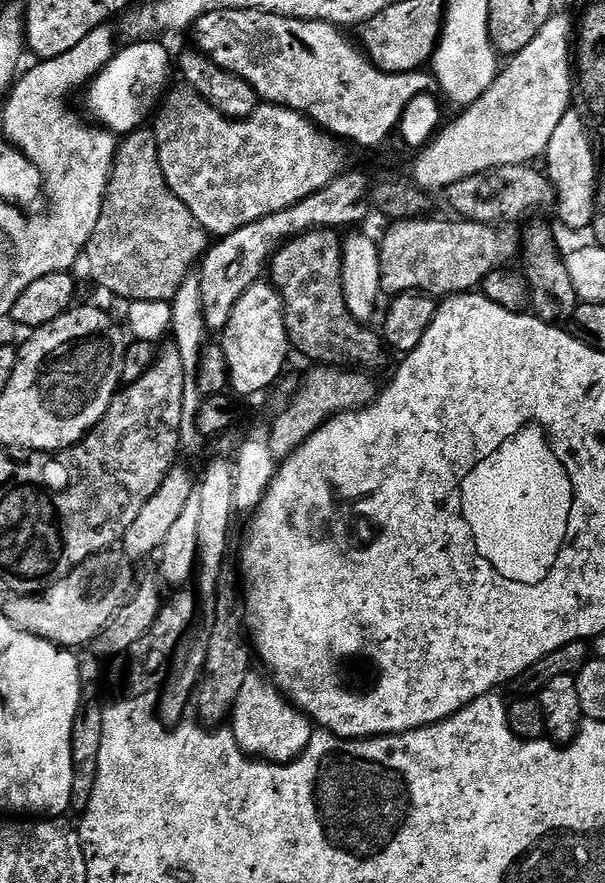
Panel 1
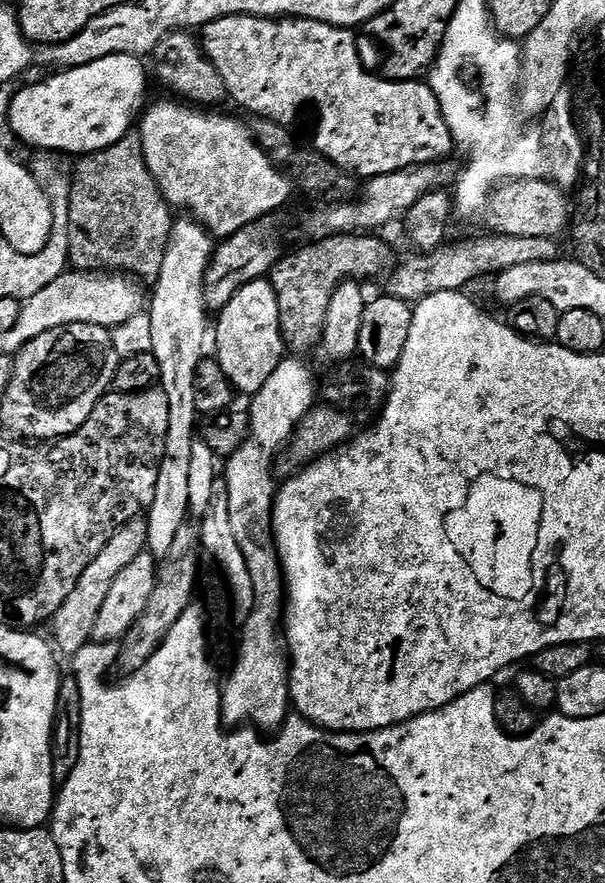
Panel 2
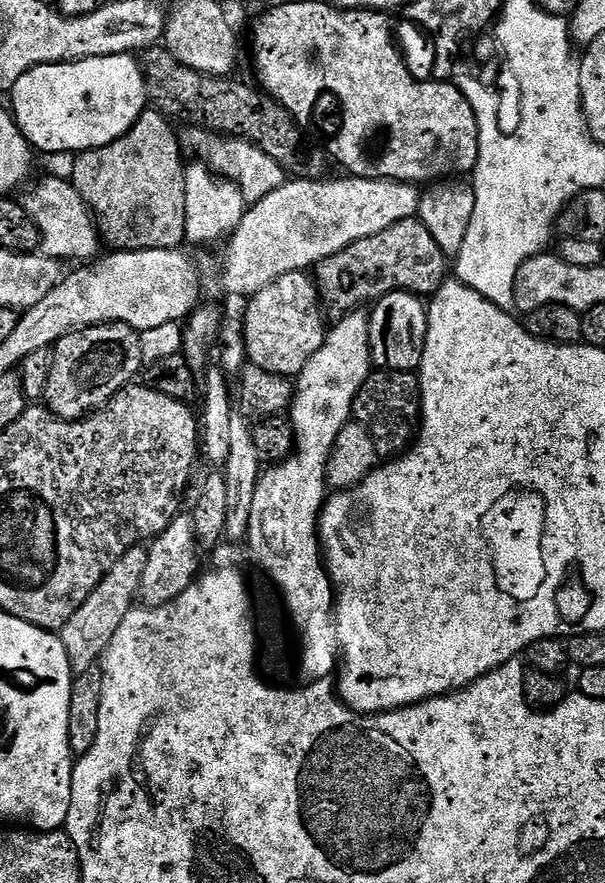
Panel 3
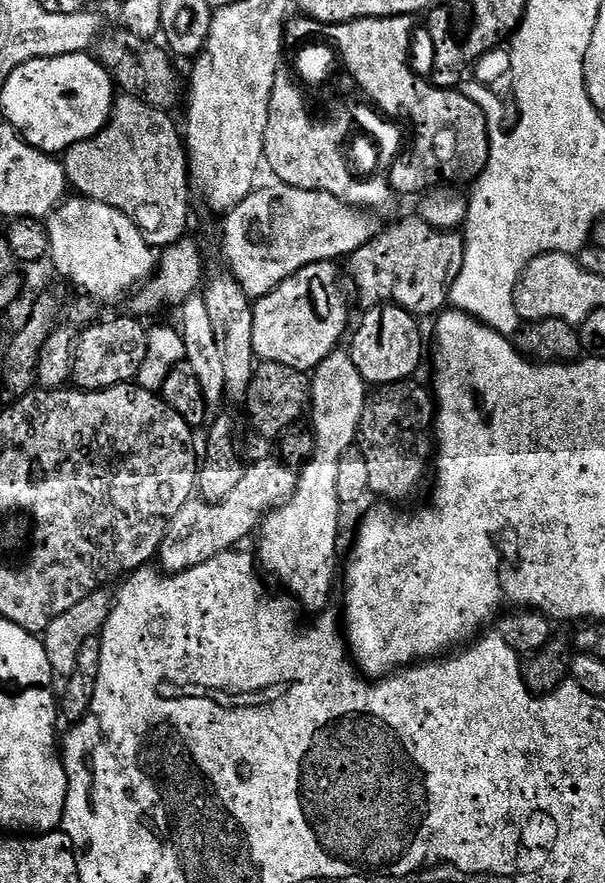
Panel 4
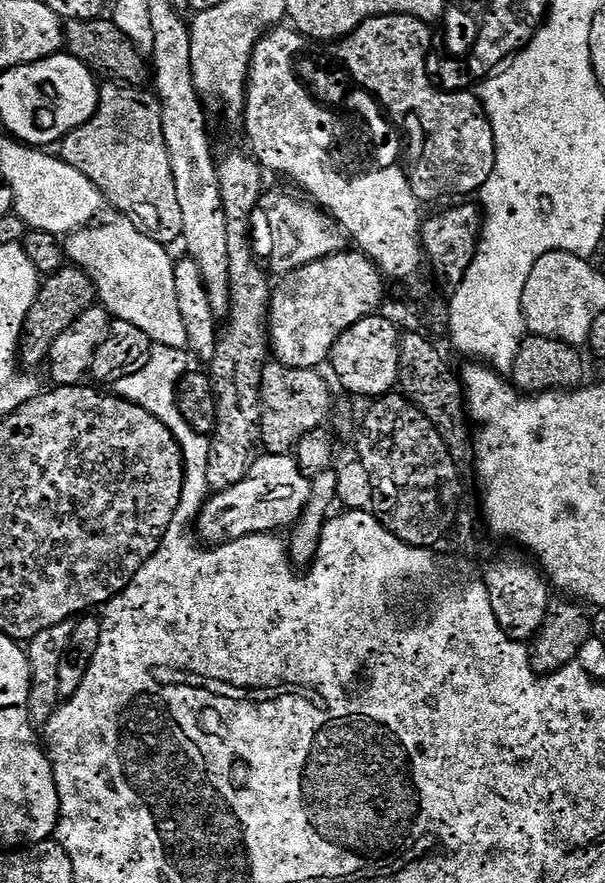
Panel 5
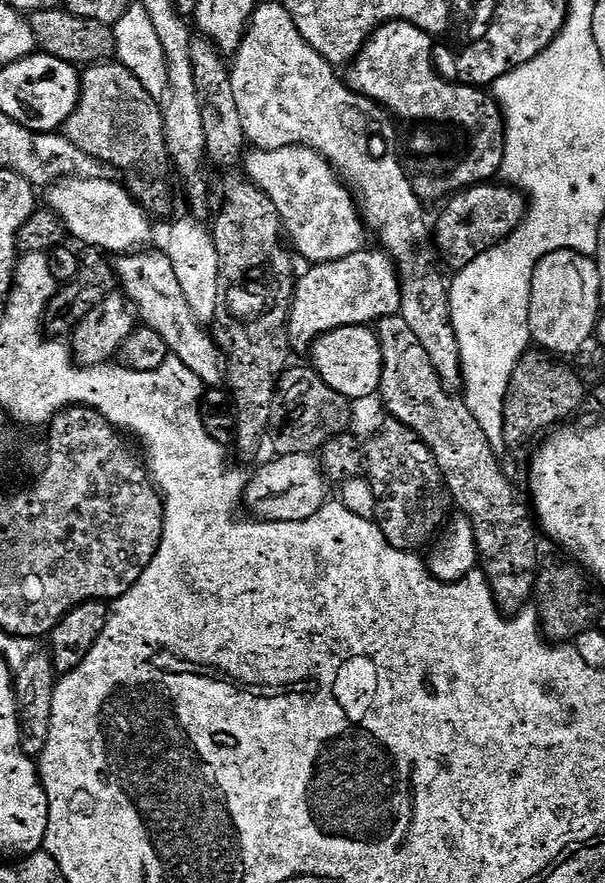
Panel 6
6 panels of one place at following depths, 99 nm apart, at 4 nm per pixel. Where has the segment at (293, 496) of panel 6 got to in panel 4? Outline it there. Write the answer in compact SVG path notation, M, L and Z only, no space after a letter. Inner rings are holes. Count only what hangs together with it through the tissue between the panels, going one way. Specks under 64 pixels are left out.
M264 458L250 464L245 469L242 480L224 502L212 505L200 498L193 498L182 505L168 524L167 533L156 555L163 573L182 573L204 565L220 553L235 549L241 545L238 543L259 529L269 513L293 497L298 482L297 473L282 463L281 459L273 458Z

